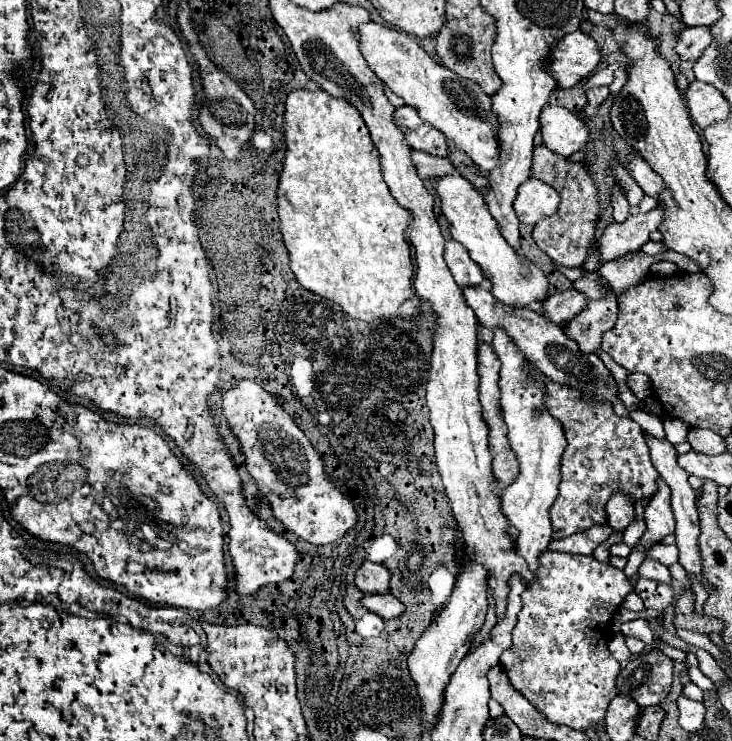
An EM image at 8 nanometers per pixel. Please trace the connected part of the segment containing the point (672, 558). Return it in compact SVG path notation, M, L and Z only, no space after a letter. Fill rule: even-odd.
M657 543L647 551L646 557L655 559L663 565L670 567L678 561L679 551L676 544L665 545L663 543Z

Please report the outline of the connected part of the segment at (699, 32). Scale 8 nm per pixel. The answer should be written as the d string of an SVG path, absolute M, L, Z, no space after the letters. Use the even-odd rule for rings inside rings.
M687 27L683 33L681 33L681 39L677 41L677 47L675 51L679 53L679 57L683 61L689 61L689 59L699 59L703 55L703 51L711 45L713 41L713 35L711 35L711 27Z

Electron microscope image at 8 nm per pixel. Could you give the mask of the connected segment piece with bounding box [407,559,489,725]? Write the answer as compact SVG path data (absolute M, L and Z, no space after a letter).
M465 559L463 571L457 575L453 593L447 601L447 605L435 613L429 627L423 631L423 635L417 639L407 665L413 681L417 683L417 691L421 695L423 703L423 723L433 725L439 715L439 707L443 701L443 691L449 681L449 677L455 673L461 659L467 655L469 645L473 641L473 635L481 629L485 623L485 615L489 609L489 597L487 597L487 571L479 563L471 563Z

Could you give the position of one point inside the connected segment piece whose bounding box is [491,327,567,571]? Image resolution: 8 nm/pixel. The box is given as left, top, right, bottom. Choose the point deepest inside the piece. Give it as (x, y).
(538, 440)

